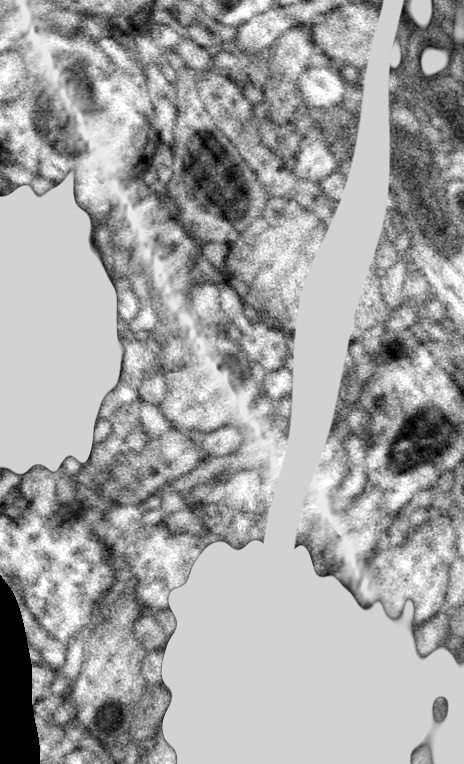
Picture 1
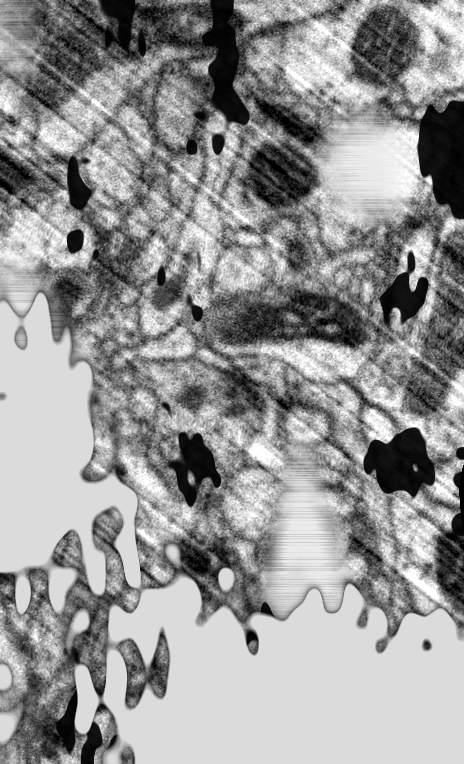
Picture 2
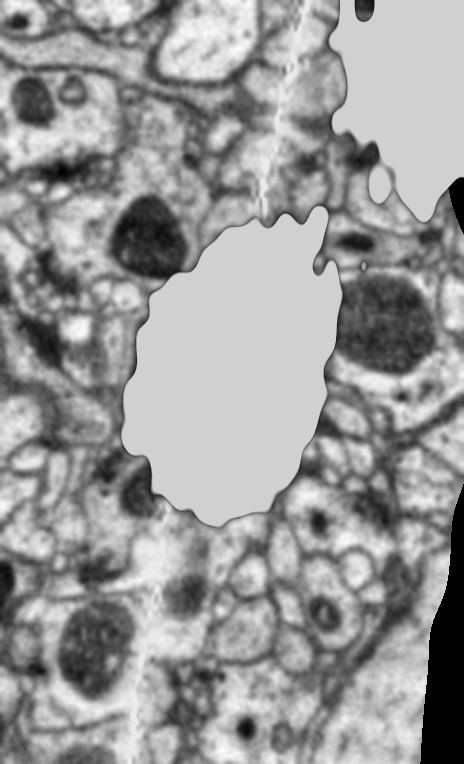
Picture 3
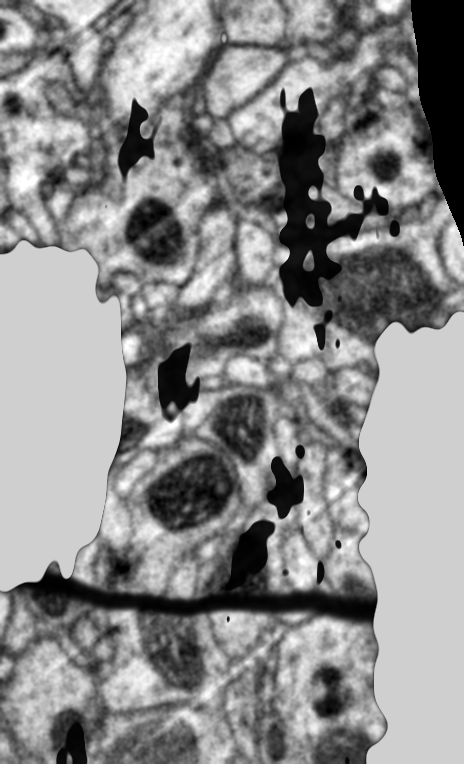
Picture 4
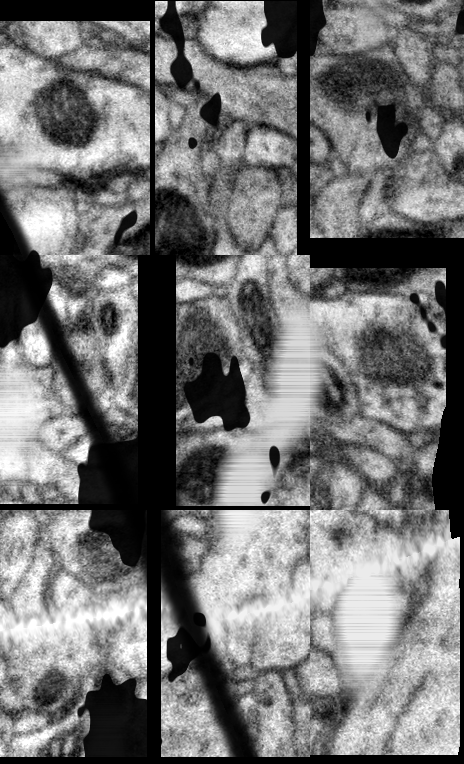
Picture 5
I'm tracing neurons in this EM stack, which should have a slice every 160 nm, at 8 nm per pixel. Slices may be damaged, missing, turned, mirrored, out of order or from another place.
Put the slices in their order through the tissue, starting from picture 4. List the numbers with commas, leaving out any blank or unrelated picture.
4, 3, 5, 2, 1

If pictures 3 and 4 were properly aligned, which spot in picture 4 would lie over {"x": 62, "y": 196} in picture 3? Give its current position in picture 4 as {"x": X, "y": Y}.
{"x": 62, "y": 206}

